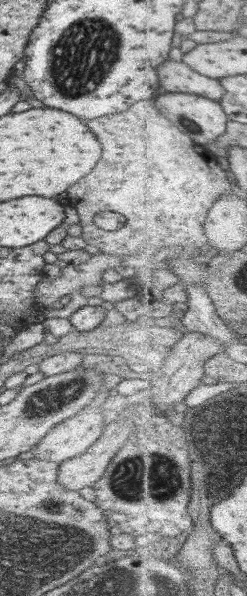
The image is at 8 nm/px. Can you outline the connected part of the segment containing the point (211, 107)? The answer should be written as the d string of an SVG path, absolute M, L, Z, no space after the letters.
M182 92L162 94L158 100L162 112L166 112L168 108L170 112L186 118L199 128L198 132L189 133L189 138L196 144L202 146L212 144L227 131L230 118L222 102L216 102L206 96L192 96Z

